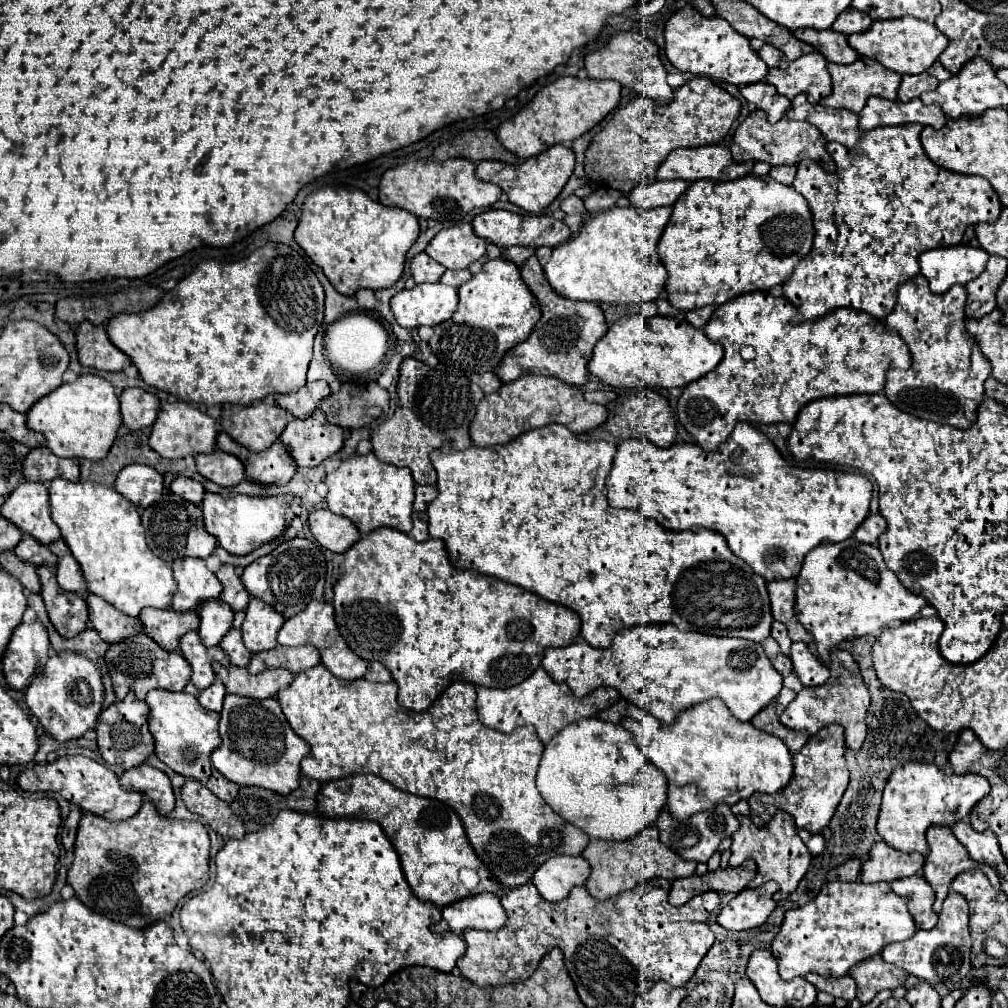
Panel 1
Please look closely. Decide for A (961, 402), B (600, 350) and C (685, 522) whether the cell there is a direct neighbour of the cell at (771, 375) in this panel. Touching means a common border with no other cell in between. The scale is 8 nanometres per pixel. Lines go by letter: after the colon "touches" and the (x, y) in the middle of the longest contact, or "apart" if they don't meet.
A: touches (907, 347)
B: touches (716, 365)
C: touches (725, 440)

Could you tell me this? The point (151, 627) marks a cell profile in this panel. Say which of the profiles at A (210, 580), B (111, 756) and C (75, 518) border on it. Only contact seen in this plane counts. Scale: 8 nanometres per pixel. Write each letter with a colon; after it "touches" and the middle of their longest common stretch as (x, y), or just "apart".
A: touches (182, 611)
B: apart
C: touches (153, 607)

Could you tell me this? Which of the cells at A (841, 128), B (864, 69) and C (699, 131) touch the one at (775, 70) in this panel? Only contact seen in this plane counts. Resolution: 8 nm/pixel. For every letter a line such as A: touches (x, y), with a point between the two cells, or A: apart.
A: touches (806, 98)
B: touches (831, 83)
C: apart

